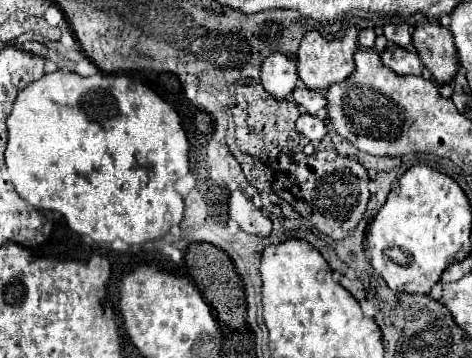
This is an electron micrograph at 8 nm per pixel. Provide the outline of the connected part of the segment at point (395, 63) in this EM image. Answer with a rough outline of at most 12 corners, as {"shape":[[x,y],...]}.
{"shape":[[390,45],[382,63],[398,75],[422,75],[416,51]]}

